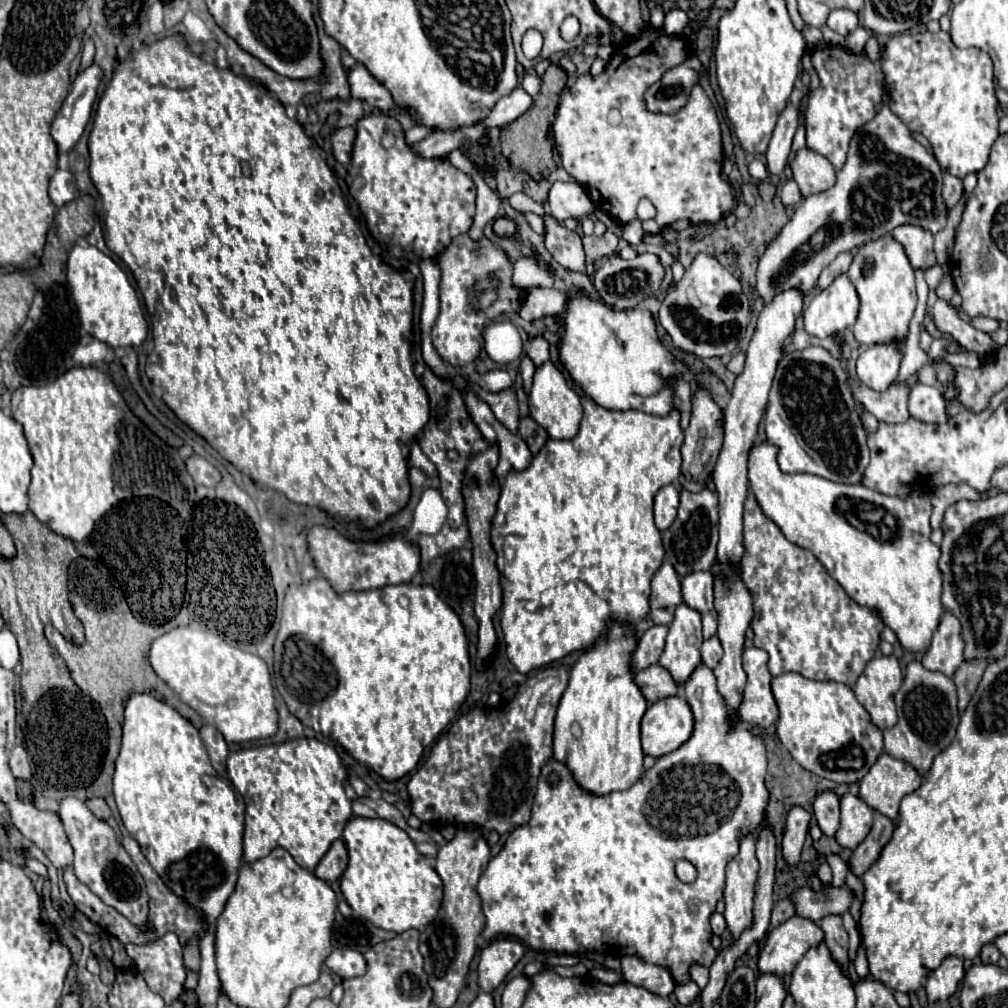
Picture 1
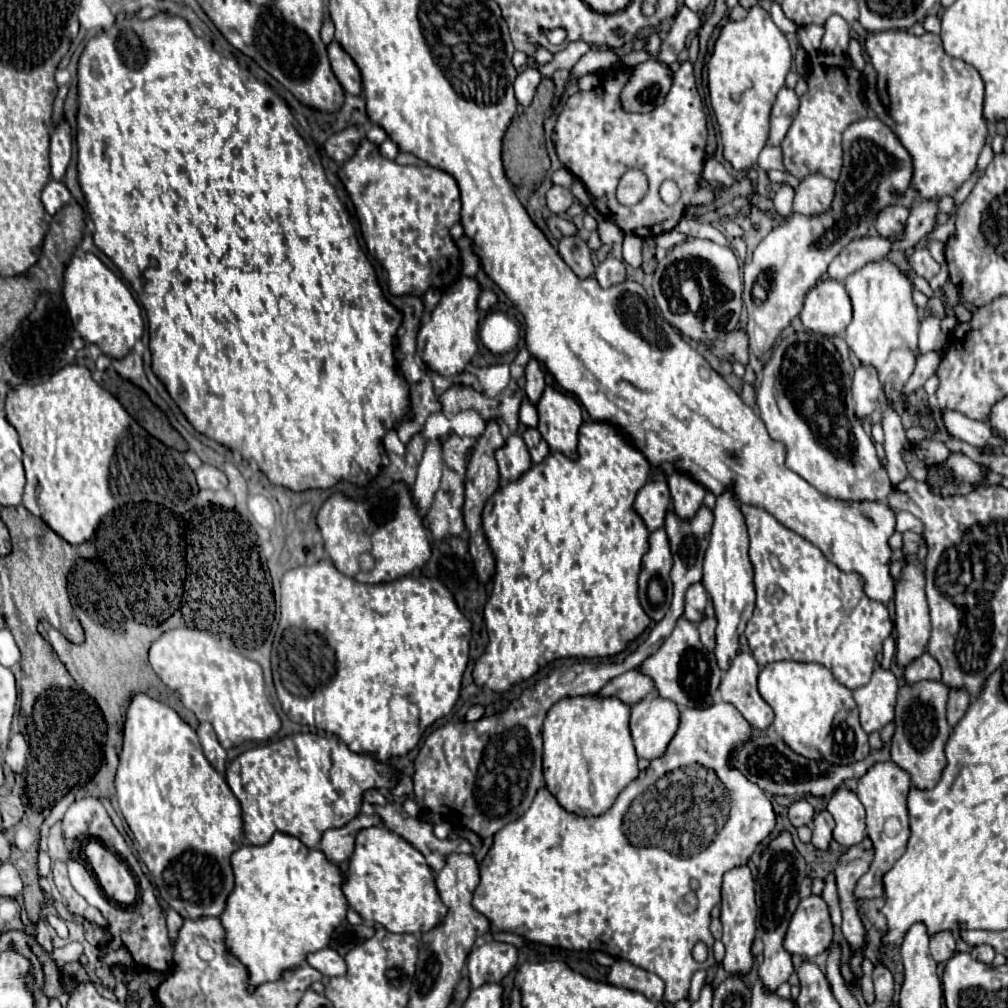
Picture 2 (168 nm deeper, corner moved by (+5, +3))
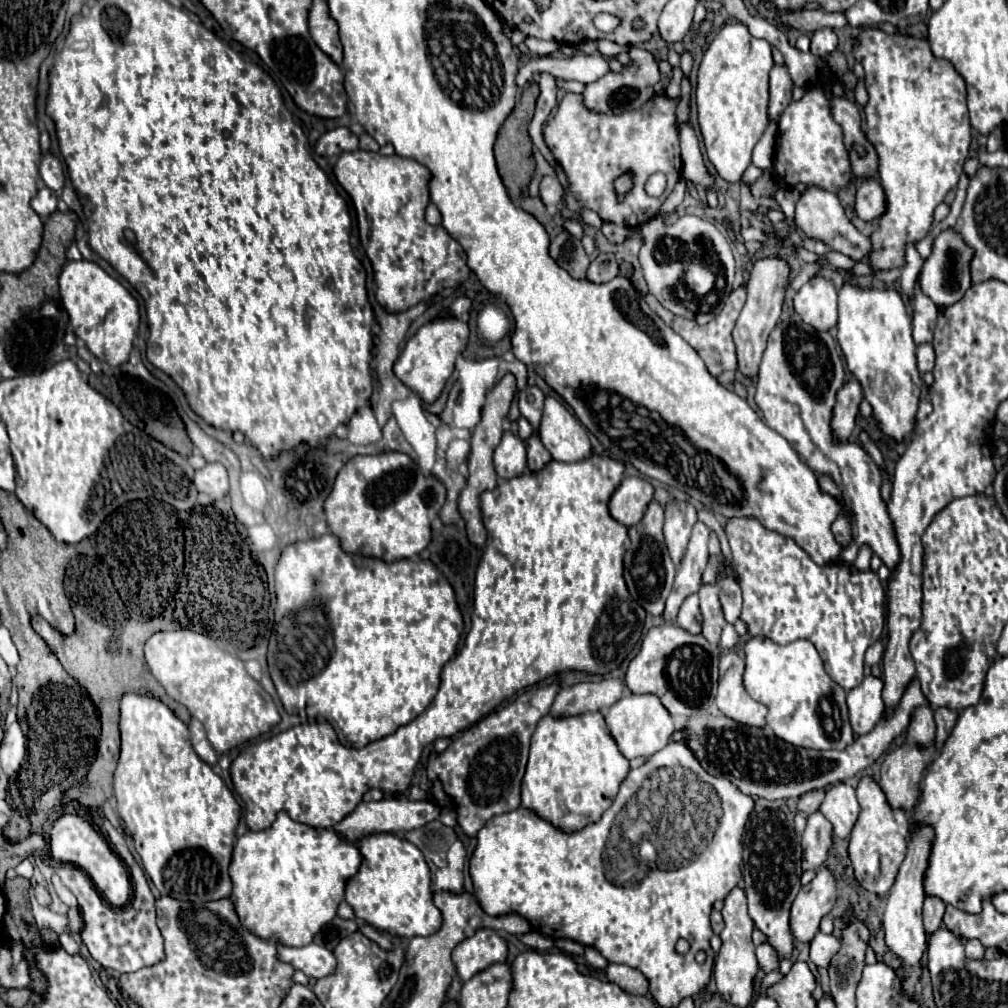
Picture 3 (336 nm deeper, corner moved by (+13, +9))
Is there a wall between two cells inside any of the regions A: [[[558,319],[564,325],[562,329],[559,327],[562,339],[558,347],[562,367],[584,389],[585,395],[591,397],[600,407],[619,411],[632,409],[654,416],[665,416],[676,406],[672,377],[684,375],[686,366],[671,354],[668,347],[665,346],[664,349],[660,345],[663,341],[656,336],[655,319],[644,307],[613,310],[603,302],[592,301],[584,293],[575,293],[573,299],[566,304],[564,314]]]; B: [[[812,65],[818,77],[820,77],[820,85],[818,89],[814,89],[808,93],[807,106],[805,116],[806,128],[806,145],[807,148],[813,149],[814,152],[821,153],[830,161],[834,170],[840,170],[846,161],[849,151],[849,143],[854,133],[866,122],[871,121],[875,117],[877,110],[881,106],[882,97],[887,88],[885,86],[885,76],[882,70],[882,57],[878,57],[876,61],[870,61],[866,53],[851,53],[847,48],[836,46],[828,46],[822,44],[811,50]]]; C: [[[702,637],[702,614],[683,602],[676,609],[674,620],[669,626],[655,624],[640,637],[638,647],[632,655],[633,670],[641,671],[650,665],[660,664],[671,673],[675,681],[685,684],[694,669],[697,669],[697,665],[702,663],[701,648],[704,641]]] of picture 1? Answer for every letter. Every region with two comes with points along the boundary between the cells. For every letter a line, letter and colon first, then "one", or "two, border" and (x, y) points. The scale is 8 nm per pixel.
A: one
B: one
C: two, border (669, 626), (665, 637), (665, 645), (658, 658), (659, 663)

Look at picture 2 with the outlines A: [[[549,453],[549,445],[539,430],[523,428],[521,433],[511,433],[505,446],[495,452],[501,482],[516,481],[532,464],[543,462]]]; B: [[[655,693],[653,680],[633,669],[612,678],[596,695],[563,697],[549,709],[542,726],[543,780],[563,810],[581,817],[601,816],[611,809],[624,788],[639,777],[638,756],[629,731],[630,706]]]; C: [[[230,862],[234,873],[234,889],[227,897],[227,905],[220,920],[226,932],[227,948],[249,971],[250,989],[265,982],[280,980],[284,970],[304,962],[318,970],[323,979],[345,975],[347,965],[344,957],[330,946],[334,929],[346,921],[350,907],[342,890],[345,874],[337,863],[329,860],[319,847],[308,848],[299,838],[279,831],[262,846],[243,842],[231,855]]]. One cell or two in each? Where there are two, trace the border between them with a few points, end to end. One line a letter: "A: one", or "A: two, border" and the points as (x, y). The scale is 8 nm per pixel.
A: two, border (521, 433), (526, 448), (532, 463)
B: two, border (595, 695), (599, 697), (616, 697), (629, 707)
C: two, border (329, 945), (312, 951), (304, 959), (305, 961)

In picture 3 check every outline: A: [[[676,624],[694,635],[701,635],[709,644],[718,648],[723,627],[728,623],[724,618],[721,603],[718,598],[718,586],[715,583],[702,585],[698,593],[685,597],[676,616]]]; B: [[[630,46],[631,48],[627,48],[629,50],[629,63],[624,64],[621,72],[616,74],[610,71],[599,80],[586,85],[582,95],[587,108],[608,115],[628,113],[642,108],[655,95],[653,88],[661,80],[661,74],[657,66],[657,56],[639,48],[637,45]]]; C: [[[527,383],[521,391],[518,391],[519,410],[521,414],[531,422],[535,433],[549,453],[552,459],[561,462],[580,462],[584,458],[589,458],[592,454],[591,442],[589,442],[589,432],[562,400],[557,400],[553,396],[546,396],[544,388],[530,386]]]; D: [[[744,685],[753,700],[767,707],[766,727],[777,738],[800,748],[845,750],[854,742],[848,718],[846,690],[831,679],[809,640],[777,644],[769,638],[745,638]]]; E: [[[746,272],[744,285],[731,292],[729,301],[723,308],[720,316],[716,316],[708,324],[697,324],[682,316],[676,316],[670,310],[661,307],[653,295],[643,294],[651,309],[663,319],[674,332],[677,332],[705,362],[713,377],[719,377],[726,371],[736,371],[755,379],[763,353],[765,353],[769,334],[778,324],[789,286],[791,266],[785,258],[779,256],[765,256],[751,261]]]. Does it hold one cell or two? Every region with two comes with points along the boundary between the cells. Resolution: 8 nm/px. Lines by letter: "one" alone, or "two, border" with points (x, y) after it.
A: two, border (698, 593), (701, 616), (700, 634)
B: one
C: two, border (546, 396), (541, 405), (540, 419), (535, 430)
D: one
E: two, border (744, 285), (745, 301), (732, 330), (738, 371)

